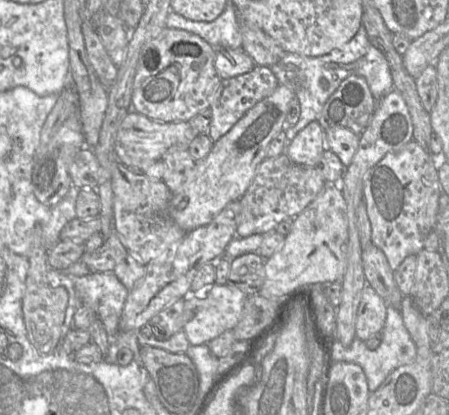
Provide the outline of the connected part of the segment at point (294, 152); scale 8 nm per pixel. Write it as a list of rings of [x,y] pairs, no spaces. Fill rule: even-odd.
[[[313,121],[288,142],[285,154],[295,164],[316,167],[326,149],[325,130]]]

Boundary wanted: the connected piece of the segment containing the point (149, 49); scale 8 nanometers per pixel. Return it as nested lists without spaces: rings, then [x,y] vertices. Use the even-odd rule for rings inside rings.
[[[164,28],[141,48],[133,83],[131,109],[150,119],[189,122],[217,102],[222,80],[214,67],[215,48],[192,33]]]

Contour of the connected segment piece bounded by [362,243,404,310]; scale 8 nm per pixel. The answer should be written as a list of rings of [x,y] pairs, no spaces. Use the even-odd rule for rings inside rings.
[[[373,243],[363,248],[362,262],[367,283],[383,298],[385,303],[400,310],[404,295],[397,286],[394,270],[385,254]]]

